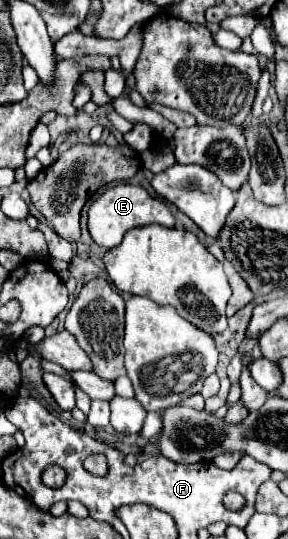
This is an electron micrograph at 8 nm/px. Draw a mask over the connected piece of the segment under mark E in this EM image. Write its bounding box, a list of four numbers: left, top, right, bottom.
[89,184,175,250]

